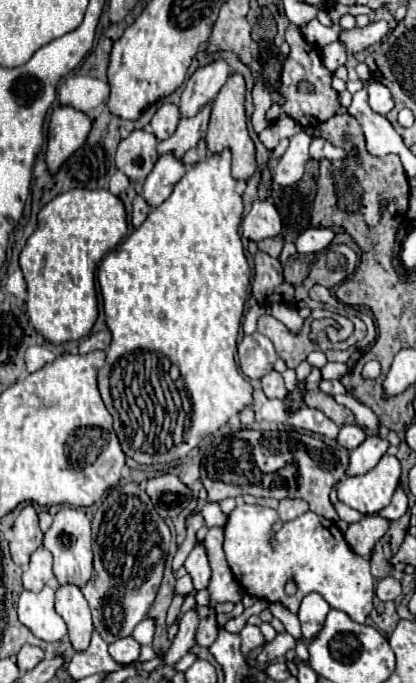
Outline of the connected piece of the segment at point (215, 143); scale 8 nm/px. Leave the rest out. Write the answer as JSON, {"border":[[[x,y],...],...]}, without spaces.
{"border":[[[230,75],[226,85],[220,89],[218,97],[214,99],[210,125],[208,125],[208,131],[206,131],[206,147],[208,147],[210,153],[222,153],[224,149],[232,151],[232,177],[236,181],[248,181],[256,171],[254,143],[252,143],[252,139],[248,135],[248,129],[246,129],[244,93],[246,93],[244,79],[240,75]]]}

